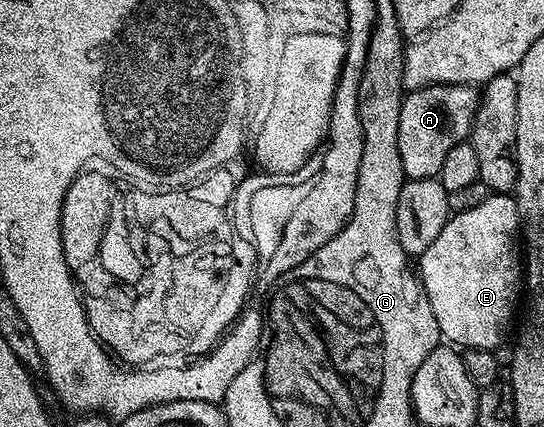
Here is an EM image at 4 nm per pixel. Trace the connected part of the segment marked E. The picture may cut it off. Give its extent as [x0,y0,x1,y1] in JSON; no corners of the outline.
[419,194,523,350]

